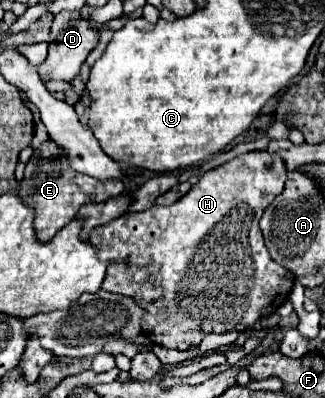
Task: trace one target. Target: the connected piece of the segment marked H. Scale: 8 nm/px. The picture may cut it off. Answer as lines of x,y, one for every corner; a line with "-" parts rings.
248,152
248,154
242,154
242,156
236,156
234,160
206,172
198,184
184,196
180,198
178,202
170,204
170,206
152,206
144,212
128,212
104,226
98,226
96,230
90,232
88,236
88,242
92,246
96,246
100,258
108,260
108,270
106,270
106,278
102,282
102,290
108,290
108,292
116,292
116,294
122,294
122,296
130,296
130,298
136,298
140,302
140,306
144,306
144,318
142,318
142,334
152,340
154,344
158,346
164,346
164,348
174,348
174,350
192,350
196,348
200,342
202,342
202,332
204,334
224,334
224,332
244,332
244,330
250,330
252,324
256,324
260,318
264,316
270,316
272,312
276,312
286,300
288,300
288,294
294,286
294,274
290,274
288,270
284,270
280,264
274,264
268,250
264,248
264,238
260,234
260,228
258,228
258,222
262,218
262,212
272,204
272,200
284,190
284,182
286,182
286,168
284,168
284,162
278,154
270,154
270,152

